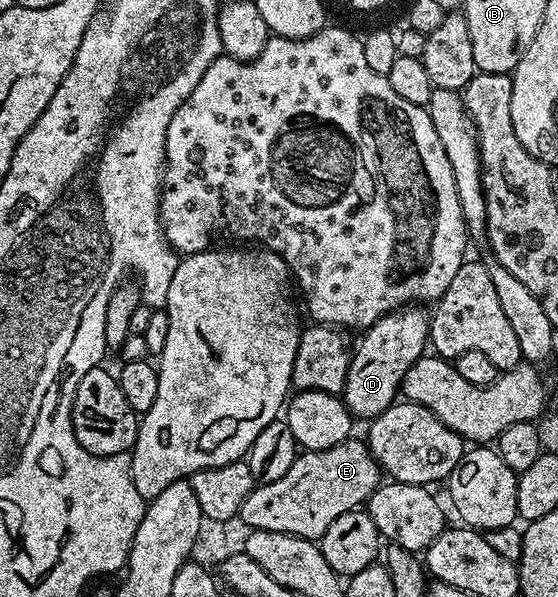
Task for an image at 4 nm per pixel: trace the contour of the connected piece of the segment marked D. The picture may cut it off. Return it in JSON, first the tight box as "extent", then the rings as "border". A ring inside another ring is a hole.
{"extent":[343,304,430,420],"border":[[[417,304],[392,310],[360,335],[361,343],[355,346],[349,359],[343,391],[343,401],[354,419],[371,420],[398,401],[402,380],[427,350],[430,315],[421,310],[424,309]]]}

